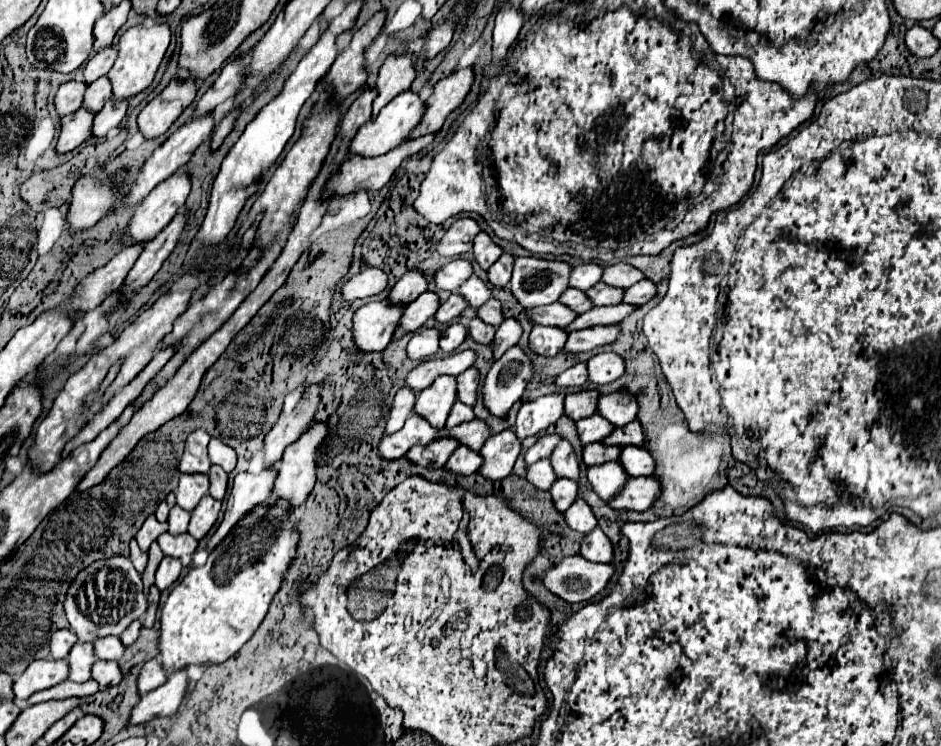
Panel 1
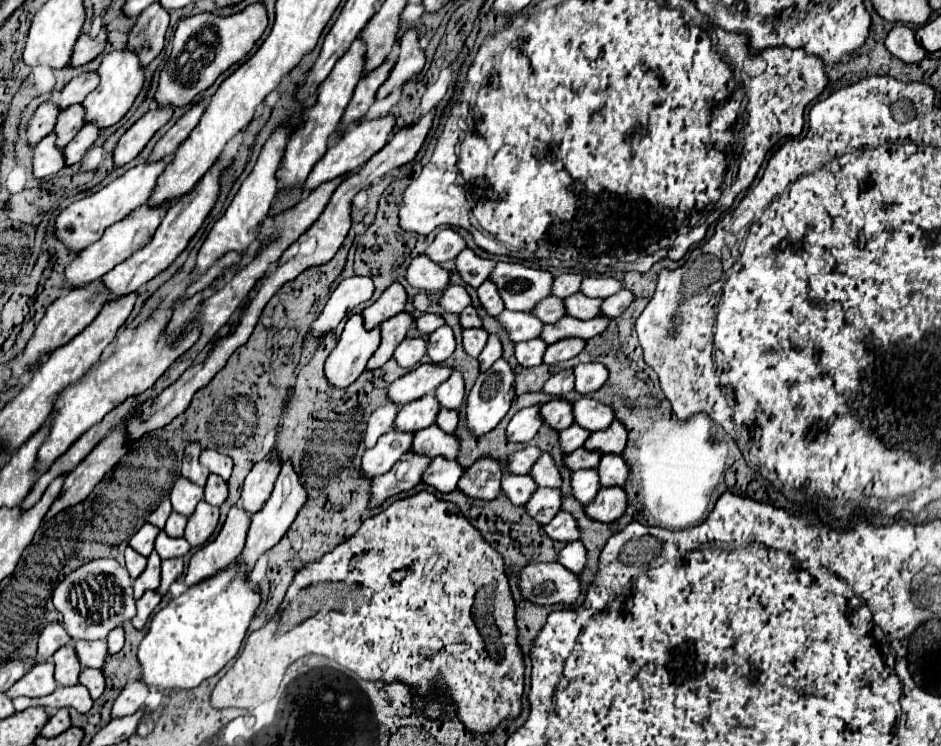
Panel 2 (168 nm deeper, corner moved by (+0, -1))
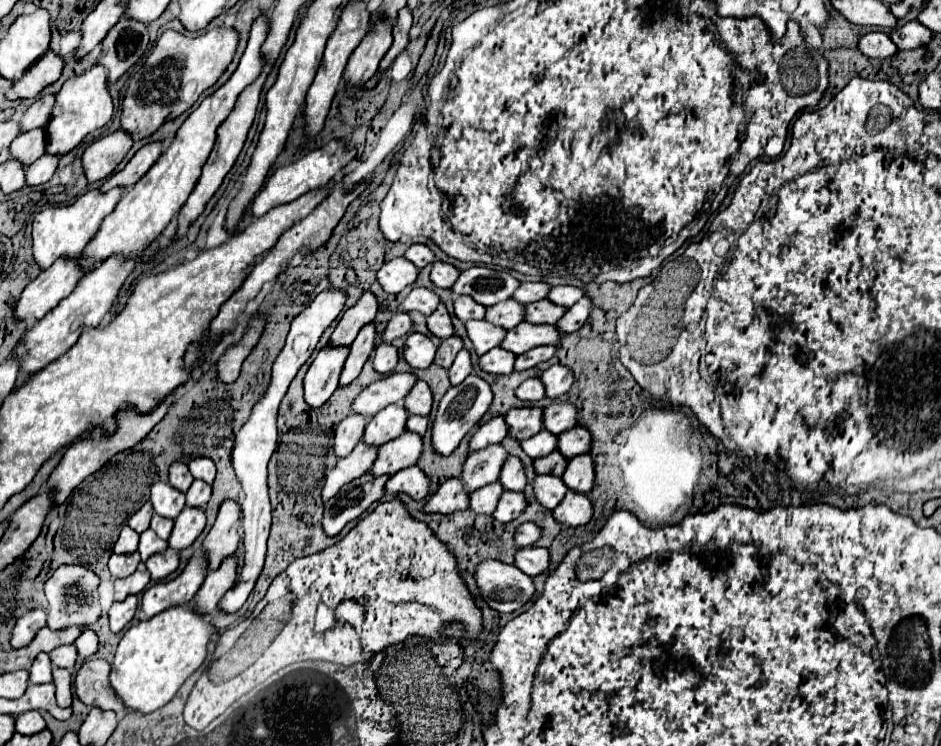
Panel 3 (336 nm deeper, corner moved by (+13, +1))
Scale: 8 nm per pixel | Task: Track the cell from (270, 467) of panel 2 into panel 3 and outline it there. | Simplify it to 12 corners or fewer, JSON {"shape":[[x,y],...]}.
{"shape":[[226,499],[202,543],[210,569],[240,541],[240,503]]}

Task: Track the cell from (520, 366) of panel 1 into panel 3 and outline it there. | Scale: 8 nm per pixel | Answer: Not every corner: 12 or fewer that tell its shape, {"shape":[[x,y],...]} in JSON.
{"shape":[[476,373],[438,405],[432,445],[450,455],[490,409],[490,385]]}

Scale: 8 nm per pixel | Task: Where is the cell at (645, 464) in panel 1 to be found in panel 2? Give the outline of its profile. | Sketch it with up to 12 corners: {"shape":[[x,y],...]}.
{"shape":[[601,455],[601,487],[623,487],[629,467],[621,455]]}

